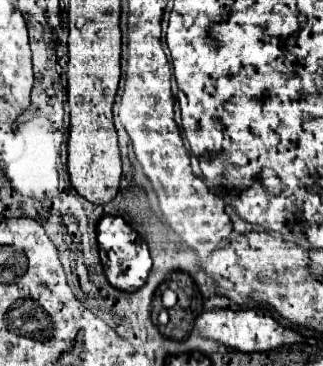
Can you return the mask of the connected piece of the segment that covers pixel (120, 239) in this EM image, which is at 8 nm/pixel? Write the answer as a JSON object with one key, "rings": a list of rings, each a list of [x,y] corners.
{"rings":[[[106,214],[100,218],[98,226],[96,226],[96,234],[98,234],[98,248],[100,248],[100,260],[102,260],[102,266],[104,266],[104,274],[108,278],[108,282],[114,286],[114,288],[120,288],[120,290],[128,290],[128,292],[134,292],[136,288],[144,286],[148,274],[150,274],[150,268],[152,268],[152,258],[150,258],[150,252],[148,252],[148,246],[146,242],[138,236],[136,230],[132,230],[122,216],[112,216],[112,214]]]}

